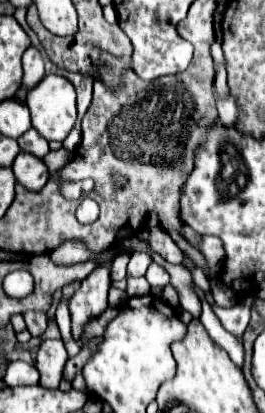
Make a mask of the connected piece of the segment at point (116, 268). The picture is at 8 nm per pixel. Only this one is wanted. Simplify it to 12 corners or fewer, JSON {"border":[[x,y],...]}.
{"border":[[119,252],[111,262],[113,282],[125,278],[129,252]]}

